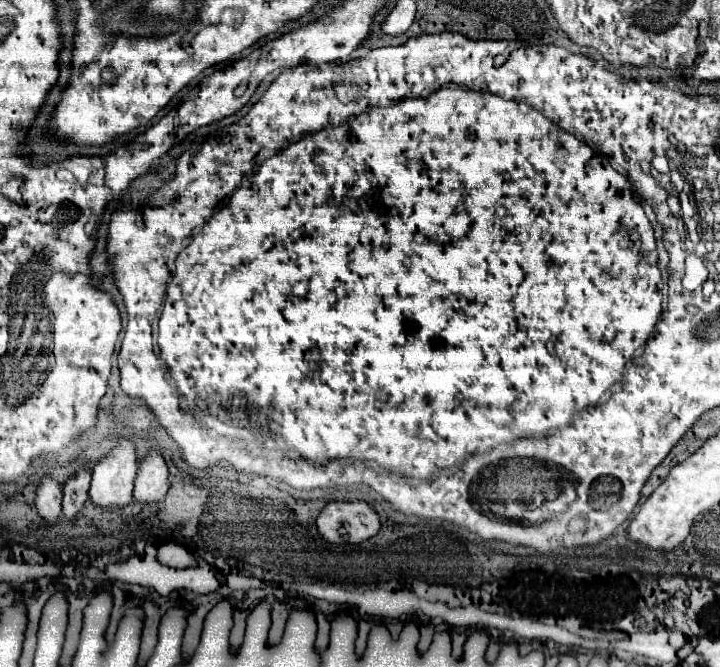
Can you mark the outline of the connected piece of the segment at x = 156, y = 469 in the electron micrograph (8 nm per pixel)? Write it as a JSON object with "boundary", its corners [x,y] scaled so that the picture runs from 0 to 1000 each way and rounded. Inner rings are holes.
{"boundary":[[[207,678],[199,687],[199,696],[190,708],[185,747],[193,756],[210,756],[210,753],[226,750],[235,735],[232,714],[235,714],[235,708],[232,708],[232,696],[229,696],[226,684],[221,678]]]}

